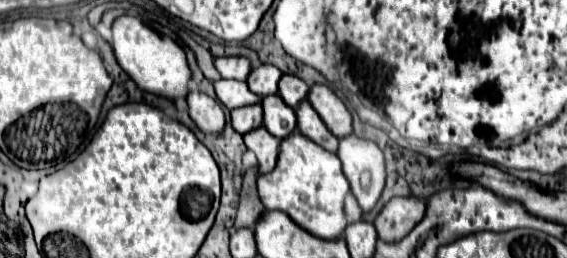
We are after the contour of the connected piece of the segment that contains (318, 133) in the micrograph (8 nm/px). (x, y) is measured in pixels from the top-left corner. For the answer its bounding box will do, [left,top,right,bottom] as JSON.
[295,100,339,152]

